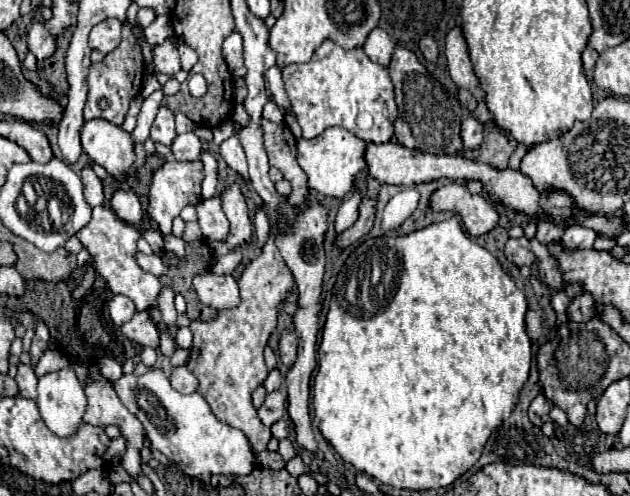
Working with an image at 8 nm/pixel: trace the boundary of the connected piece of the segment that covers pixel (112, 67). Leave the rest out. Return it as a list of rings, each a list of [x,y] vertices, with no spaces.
[[[124,24],[122,28],[122,42],[120,46],[106,54],[104,62],[100,64],[92,64],[90,76],[88,76],[88,102],[84,108],[84,120],[94,120],[94,118],[104,118],[116,126],[122,126],[124,116],[128,112],[128,104],[130,100],[140,92],[142,88],[142,78],[144,78],[144,60],[142,60],[142,52],[140,52],[140,44],[138,38],[132,32],[132,24]]]

